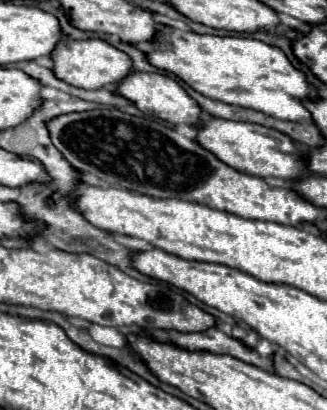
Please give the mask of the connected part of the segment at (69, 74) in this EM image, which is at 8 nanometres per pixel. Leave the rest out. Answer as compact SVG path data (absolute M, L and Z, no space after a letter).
M64 38L56 46L56 50L52 52L52 60L54 60L54 74L60 80L64 80L64 82L68 82L72 86L84 88L84 90L112 88L132 72L130 56L126 52L110 46L108 42L104 42L100 38L92 38L92 40Z

